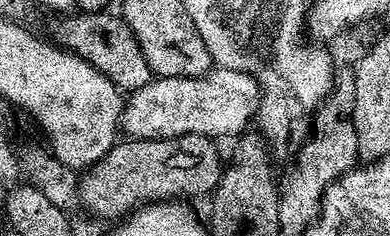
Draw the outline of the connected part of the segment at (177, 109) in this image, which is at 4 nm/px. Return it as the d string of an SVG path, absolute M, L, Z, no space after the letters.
M212 67L197 78L159 76L128 95L119 126L128 137L137 140L178 138L183 134L233 138L246 131L248 120L250 123L256 113L256 103L249 96L256 90L253 75L225 67Z

